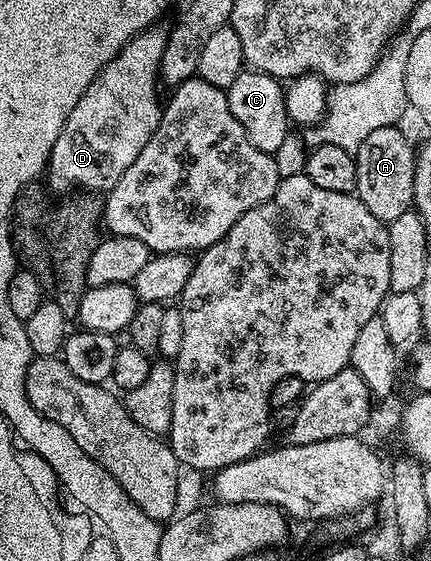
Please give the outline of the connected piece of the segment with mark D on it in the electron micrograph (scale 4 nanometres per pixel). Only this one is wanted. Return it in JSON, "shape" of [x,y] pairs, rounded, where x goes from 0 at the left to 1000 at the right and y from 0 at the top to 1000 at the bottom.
{"shape":[[[343,50],[309,64],[281,86],[274,98],[253,114],[239,118],[237,128],[197,157],[197,171],[179,178],[169,200],[160,200],[160,214],[151,214],[151,228],[142,228],[142,242],[132,242],[132,257],[123,257],[118,287],[109,292],[104,317],[118,323],[116,337],[130,339],[137,349],[155,349],[167,342],[246,342],[260,339],[281,321],[290,299],[318,285],[327,264],[346,257],[346,242],[369,219],[374,175],[360,159],[371,159],[369,109],[383,93],[387,53]]]}

